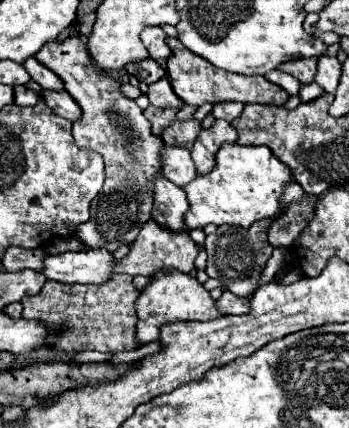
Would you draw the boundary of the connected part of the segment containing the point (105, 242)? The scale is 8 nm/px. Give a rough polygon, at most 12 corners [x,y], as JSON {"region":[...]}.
{"region":[[80,35],[36,59],[82,107],[80,149],[106,163],[88,249],[130,245],[152,217],[162,139]]}

